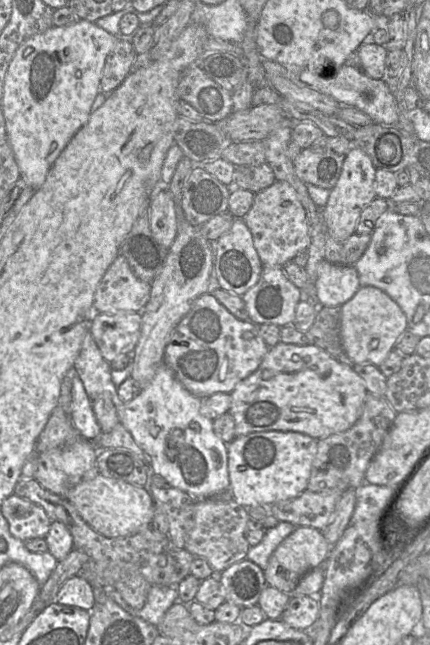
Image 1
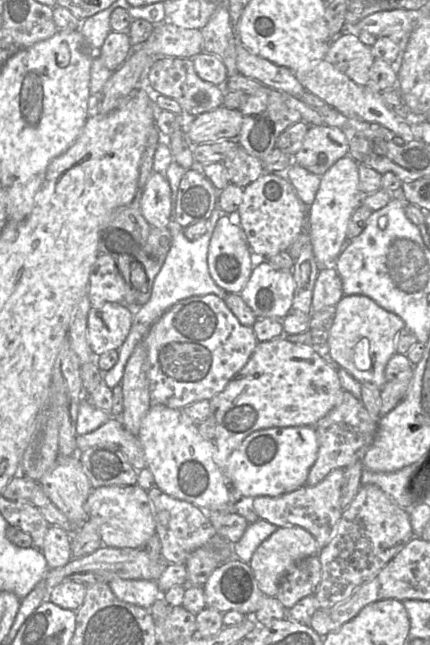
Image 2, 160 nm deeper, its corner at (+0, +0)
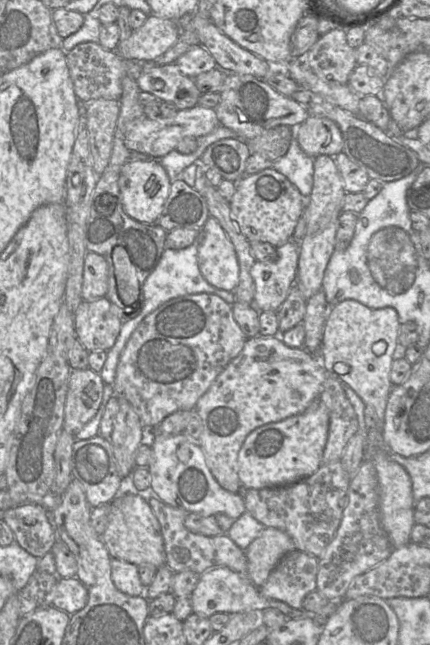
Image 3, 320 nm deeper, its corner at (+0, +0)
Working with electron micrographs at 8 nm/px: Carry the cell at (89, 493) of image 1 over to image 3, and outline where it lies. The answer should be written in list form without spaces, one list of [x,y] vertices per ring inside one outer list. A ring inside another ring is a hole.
[[[136,489],[121,491],[110,502],[107,525],[101,536],[111,558],[126,561],[136,566],[164,566],[166,554],[160,524],[147,501]]]

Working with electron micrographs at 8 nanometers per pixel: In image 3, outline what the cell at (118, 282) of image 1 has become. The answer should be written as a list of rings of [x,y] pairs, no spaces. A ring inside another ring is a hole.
[[[87,252],[83,270],[83,301],[95,301],[106,297],[108,272],[108,263],[103,256],[94,252]]]

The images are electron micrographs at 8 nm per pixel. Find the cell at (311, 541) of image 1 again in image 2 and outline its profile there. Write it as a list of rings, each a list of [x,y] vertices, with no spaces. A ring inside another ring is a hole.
[[[300,526],[280,527],[255,550],[249,566],[259,589],[265,596],[275,597],[286,573],[298,562],[310,556],[318,556],[320,549],[313,535]]]

